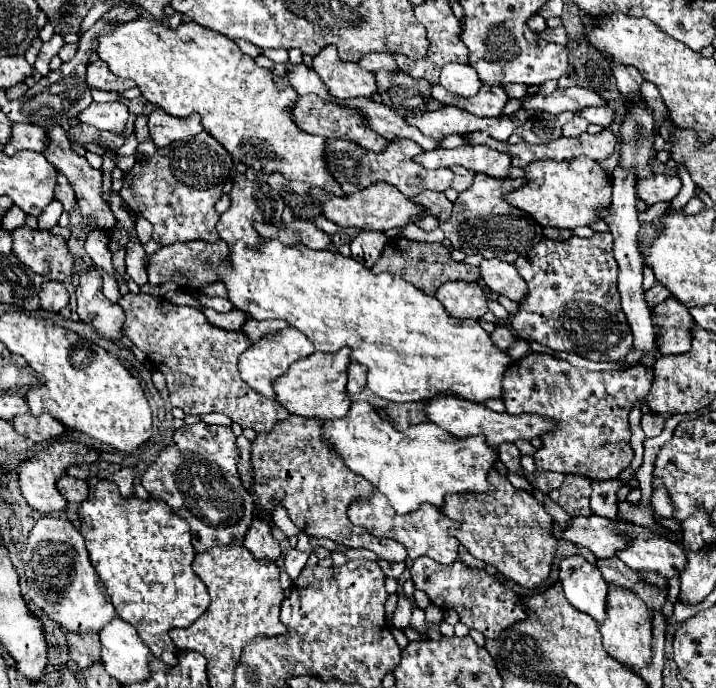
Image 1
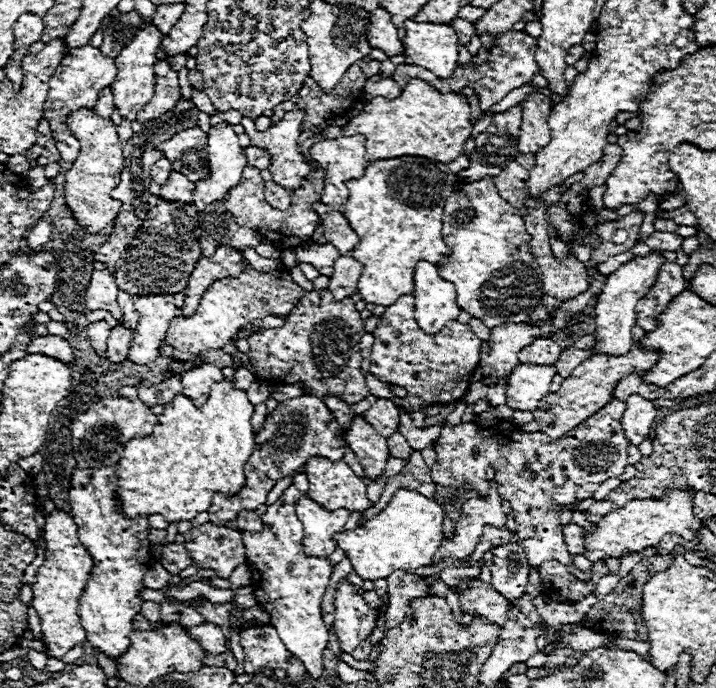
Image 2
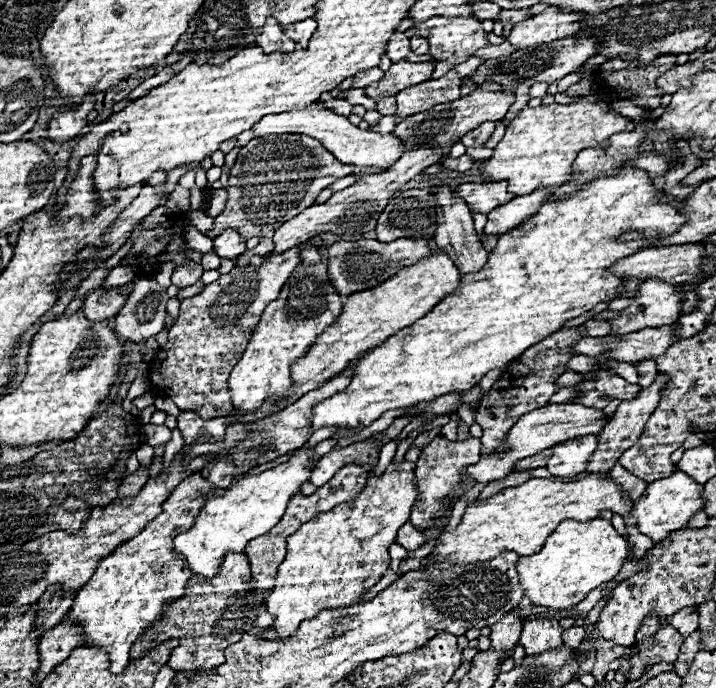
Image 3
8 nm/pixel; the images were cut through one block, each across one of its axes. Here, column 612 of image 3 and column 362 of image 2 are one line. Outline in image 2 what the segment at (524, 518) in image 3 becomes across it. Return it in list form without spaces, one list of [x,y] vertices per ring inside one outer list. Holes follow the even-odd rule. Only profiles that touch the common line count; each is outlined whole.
[[[314,456],[304,464],[304,474],[310,482],[308,498],[328,510],[346,508],[350,512],[364,512],[372,506],[366,498],[366,482],[344,460],[330,462]]]

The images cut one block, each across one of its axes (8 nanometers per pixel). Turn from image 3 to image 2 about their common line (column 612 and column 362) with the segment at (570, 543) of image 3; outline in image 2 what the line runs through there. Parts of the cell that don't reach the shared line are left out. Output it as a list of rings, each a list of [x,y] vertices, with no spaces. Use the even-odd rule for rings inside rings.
[[[400,488],[392,496],[388,506],[370,522],[350,532],[338,532],[334,540],[346,552],[346,556],[352,560],[354,570],[364,580],[388,578],[394,570],[414,570],[420,566],[430,566],[444,540],[442,522],[446,516],[446,506],[456,504],[458,500],[454,494],[446,494],[442,500],[432,500],[420,492]]]

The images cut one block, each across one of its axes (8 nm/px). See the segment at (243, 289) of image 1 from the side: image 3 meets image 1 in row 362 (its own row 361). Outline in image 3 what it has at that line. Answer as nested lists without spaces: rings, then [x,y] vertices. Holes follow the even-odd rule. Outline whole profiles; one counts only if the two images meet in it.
[[[628,162],[622,164],[614,176],[598,176],[582,184],[578,192],[566,200],[550,198],[518,228],[498,236],[498,244],[488,254],[488,262],[482,270],[464,274],[458,288],[444,296],[424,318],[402,328],[384,344],[370,350],[368,356],[356,364],[350,386],[312,410],[314,430],[324,426],[370,426],[386,410],[408,408],[448,392],[470,390],[488,370],[504,368],[526,348],[558,332],[568,320],[582,316],[600,302],[612,302],[620,292],[626,290],[626,282],[618,274],[610,272],[610,266],[632,252],[650,248],[654,240],[674,234],[686,222],[686,216],[680,216],[672,204],[664,204],[662,196],[666,194],[654,188],[654,180],[648,176],[648,172],[634,168],[634,164]],[[626,232],[640,232],[642,236],[624,242],[620,236]]]

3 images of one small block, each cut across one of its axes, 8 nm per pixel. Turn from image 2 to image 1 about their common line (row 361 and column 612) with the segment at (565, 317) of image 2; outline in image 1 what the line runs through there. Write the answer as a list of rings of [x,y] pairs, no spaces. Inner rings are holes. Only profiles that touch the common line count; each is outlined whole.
[[[606,480],[606,482],[592,482],[592,496],[590,496],[590,510],[596,516],[618,516],[618,490],[624,486],[622,480]]]

